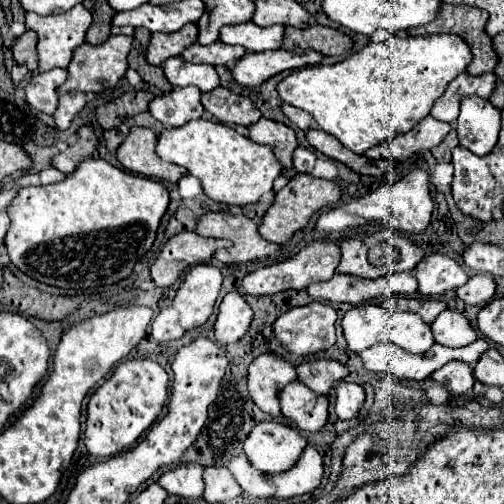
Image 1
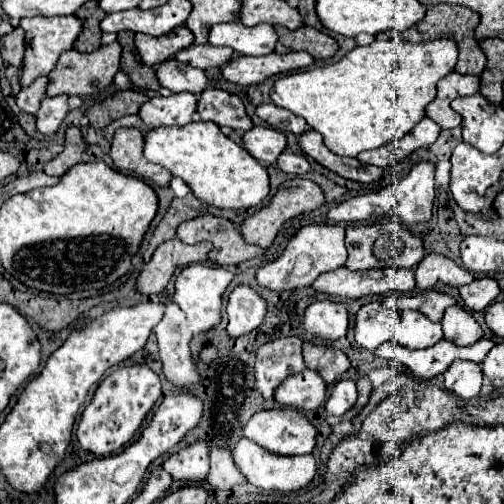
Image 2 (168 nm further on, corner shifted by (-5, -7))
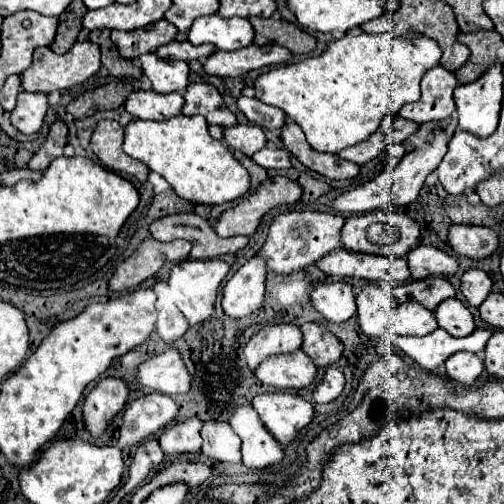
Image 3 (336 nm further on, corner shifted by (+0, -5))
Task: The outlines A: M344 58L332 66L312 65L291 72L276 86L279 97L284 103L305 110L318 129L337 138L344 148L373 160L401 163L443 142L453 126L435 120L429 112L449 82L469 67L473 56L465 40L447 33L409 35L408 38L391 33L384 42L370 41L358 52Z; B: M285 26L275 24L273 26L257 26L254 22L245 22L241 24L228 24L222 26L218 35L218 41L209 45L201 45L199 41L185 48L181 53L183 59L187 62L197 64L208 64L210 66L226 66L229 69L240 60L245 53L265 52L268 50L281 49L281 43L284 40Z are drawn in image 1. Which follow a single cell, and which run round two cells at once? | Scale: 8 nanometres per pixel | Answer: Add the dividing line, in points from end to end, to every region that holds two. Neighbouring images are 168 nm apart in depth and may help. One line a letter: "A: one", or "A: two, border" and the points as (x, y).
A: two, border (428, 115), (407, 131), (371, 146), (364, 154)
B: two, border (218, 41), (240, 45), (246, 52)

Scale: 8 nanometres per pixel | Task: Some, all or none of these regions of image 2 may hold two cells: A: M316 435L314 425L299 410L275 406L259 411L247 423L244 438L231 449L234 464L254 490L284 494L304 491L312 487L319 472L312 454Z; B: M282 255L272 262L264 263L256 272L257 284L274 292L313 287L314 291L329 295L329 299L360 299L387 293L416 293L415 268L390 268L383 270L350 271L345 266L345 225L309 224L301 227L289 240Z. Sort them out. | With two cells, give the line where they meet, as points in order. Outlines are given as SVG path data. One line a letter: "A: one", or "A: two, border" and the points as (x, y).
A: two, border (244, 438), (246, 437), (274, 454), (300, 455), (307, 452), (311, 453)
B: two, border (344, 266), (339, 266), (334, 270), (320, 274), (311, 285)

